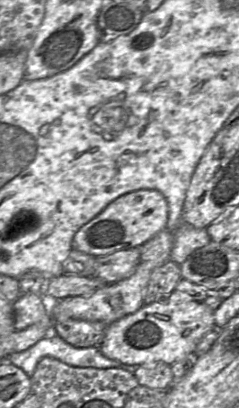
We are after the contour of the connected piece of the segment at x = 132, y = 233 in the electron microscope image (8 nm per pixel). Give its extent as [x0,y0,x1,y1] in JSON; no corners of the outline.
[72,189,168,257]

